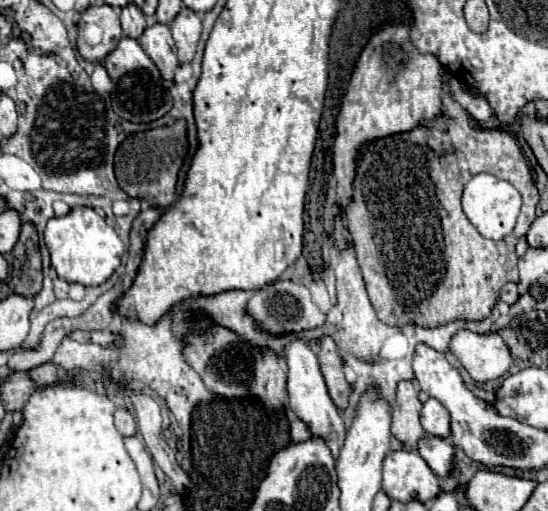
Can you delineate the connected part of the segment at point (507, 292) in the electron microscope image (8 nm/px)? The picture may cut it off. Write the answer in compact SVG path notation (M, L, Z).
M508 282L504 288L502 288L502 292L500 292L500 300L502 302L506 302L506 304L514 304L516 300L518 300L518 286L514 284L514 282Z

